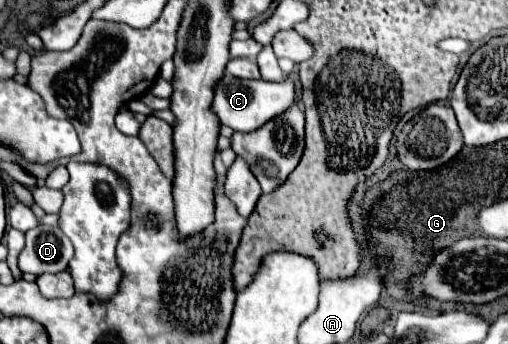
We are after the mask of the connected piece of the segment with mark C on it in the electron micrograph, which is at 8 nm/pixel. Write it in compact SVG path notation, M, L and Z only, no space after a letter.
M226 73L224 79L216 87L212 109L214 113L218 113L222 125L232 127L234 131L248 133L266 125L270 119L286 113L294 103L296 103L296 85L288 77L276 83L276 81L264 81L264 79L246 81L246 79L238 79Z

